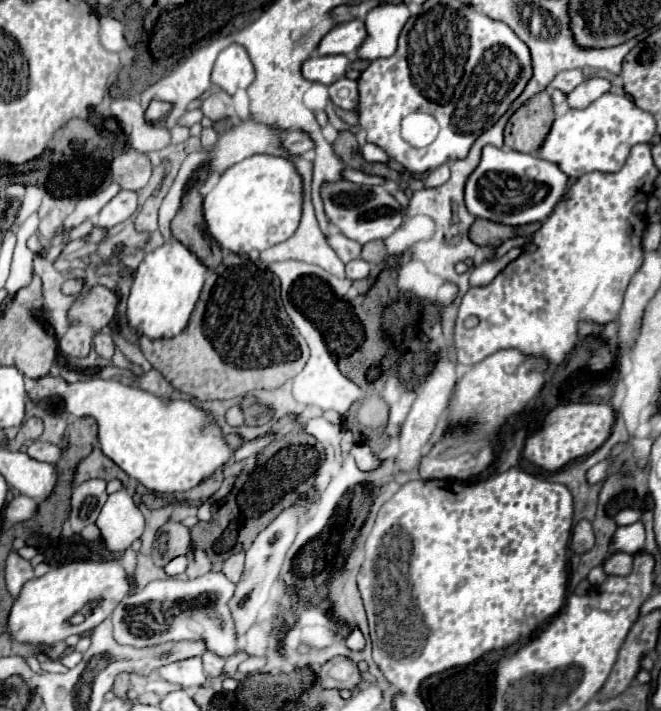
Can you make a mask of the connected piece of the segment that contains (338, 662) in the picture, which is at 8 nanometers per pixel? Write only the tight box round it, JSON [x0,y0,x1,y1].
[317,656,357,690]

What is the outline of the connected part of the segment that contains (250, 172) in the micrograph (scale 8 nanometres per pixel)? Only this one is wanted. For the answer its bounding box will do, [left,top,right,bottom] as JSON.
[203,154,303,254]

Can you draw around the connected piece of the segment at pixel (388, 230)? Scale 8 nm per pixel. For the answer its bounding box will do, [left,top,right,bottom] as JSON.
[321,180,403,244]

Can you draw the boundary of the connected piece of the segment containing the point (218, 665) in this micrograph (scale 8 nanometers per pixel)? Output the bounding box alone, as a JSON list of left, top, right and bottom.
[202,651,225,677]

